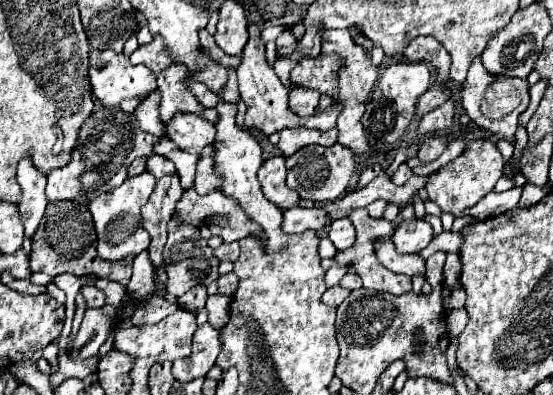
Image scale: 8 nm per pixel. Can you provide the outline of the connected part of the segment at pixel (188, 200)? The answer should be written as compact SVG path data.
M186 189L180 197L180 209L192 209L194 213L194 227L206 223L212 235L224 239L224 243L238 241L246 235L260 235L260 227L252 223L238 203L220 191L210 191L208 195L196 195L194 189Z

